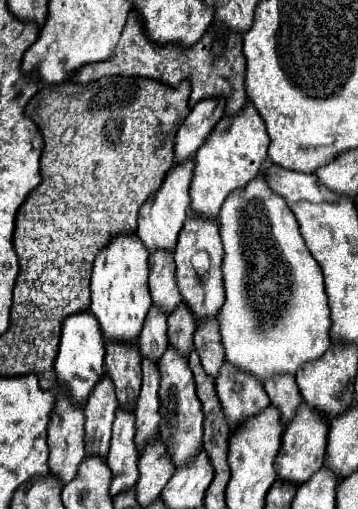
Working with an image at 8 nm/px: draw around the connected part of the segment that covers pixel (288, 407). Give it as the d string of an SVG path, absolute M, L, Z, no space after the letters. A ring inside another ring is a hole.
M279 373L269 377L265 381L265 391L271 399L271 403L281 409L281 417L283 417L283 423L291 421L291 417L295 415L295 409L299 407L299 403L303 401L297 385L295 385L295 375L289 375L289 373Z

